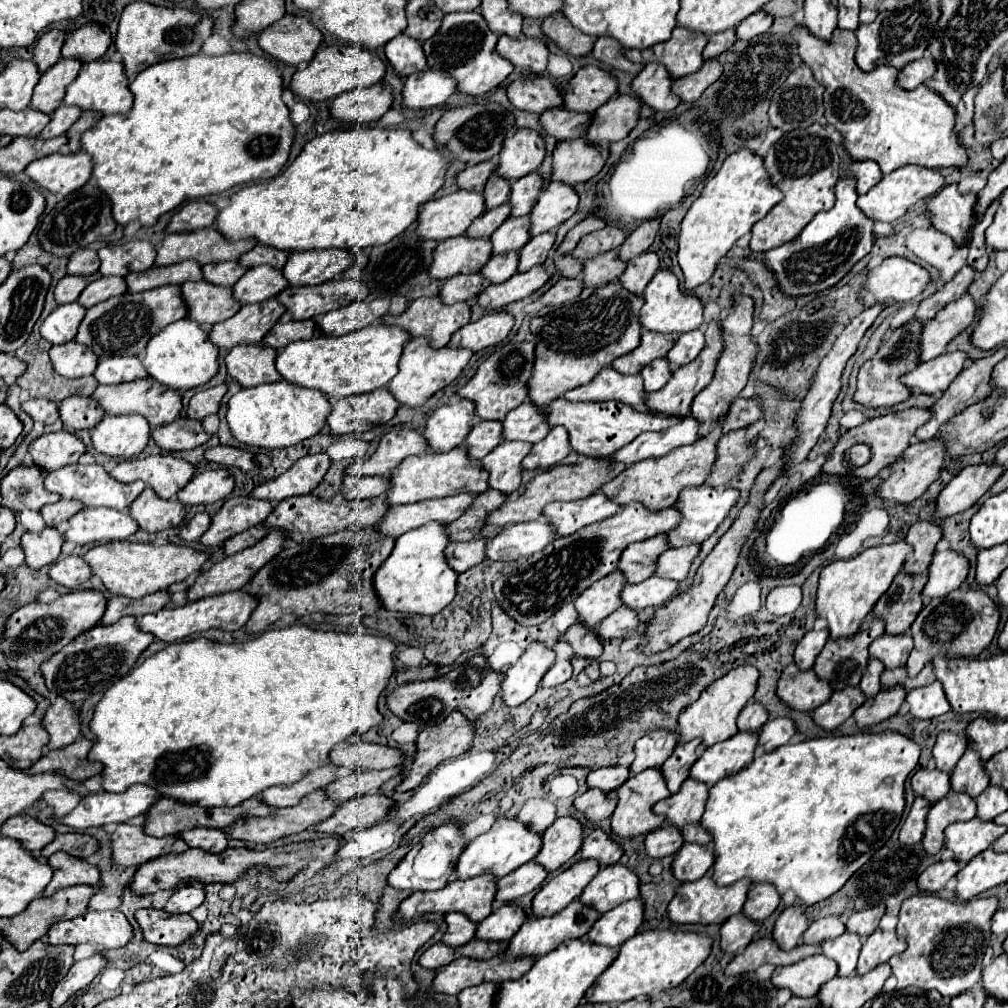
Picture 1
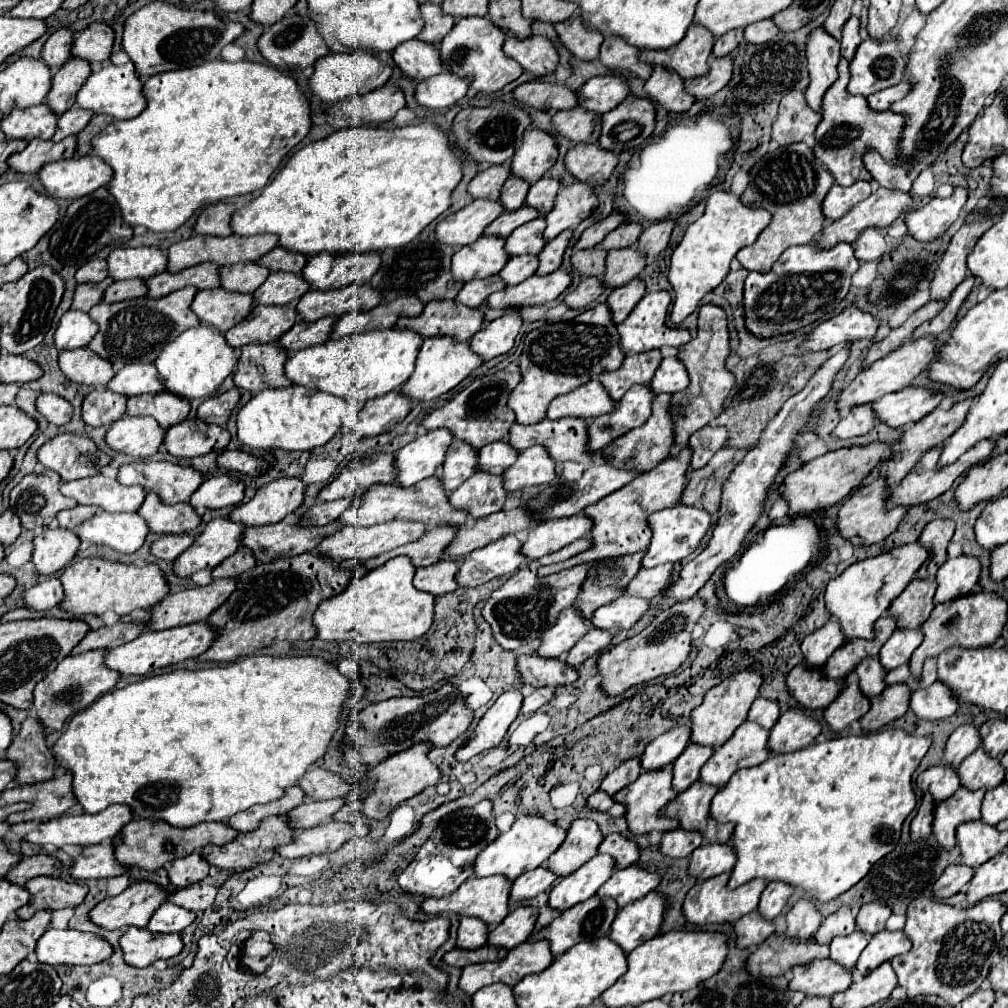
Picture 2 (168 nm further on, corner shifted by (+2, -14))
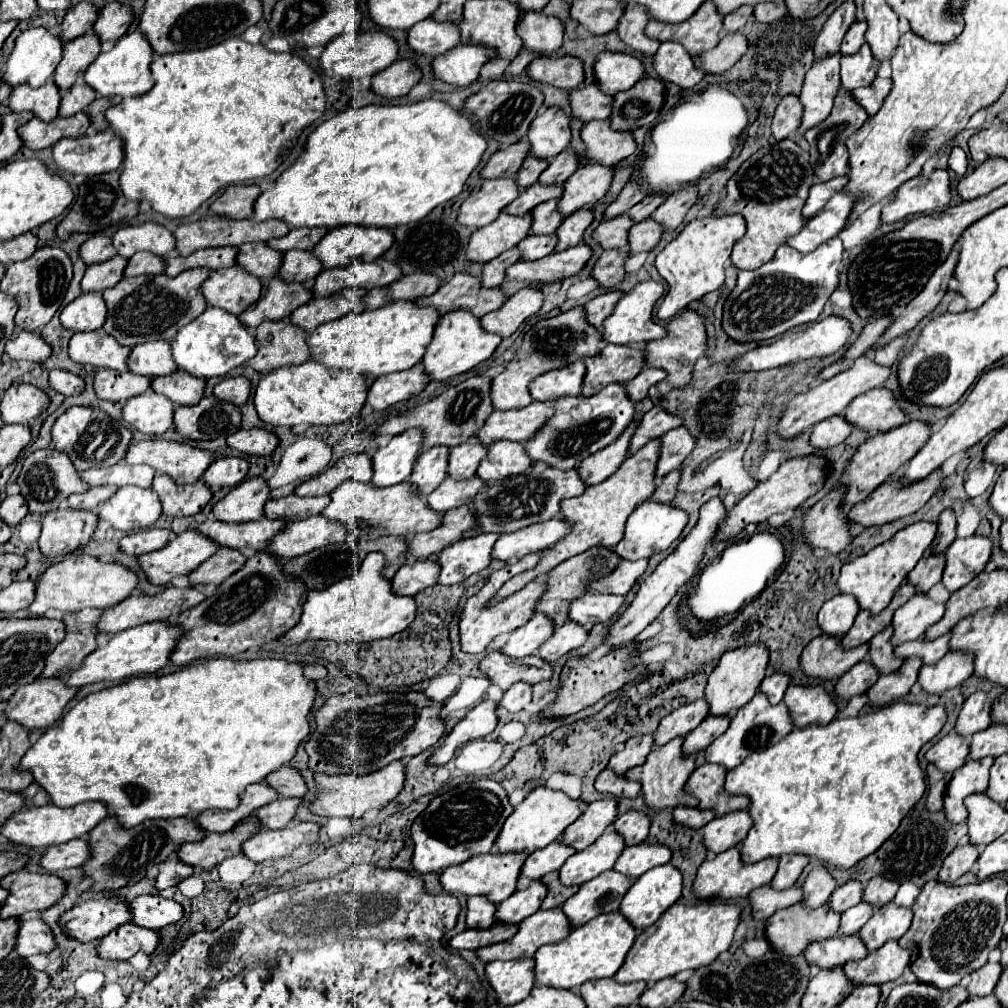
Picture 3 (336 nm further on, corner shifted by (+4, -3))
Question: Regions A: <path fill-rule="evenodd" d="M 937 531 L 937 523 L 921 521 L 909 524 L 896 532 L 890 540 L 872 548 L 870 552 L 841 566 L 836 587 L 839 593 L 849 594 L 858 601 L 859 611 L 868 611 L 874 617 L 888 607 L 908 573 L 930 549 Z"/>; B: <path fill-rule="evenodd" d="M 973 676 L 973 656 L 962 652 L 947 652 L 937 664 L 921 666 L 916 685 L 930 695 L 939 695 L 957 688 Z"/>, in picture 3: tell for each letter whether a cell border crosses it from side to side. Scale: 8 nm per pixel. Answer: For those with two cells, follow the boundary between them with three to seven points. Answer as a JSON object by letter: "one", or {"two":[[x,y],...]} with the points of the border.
{"A":"one","B":"one"}

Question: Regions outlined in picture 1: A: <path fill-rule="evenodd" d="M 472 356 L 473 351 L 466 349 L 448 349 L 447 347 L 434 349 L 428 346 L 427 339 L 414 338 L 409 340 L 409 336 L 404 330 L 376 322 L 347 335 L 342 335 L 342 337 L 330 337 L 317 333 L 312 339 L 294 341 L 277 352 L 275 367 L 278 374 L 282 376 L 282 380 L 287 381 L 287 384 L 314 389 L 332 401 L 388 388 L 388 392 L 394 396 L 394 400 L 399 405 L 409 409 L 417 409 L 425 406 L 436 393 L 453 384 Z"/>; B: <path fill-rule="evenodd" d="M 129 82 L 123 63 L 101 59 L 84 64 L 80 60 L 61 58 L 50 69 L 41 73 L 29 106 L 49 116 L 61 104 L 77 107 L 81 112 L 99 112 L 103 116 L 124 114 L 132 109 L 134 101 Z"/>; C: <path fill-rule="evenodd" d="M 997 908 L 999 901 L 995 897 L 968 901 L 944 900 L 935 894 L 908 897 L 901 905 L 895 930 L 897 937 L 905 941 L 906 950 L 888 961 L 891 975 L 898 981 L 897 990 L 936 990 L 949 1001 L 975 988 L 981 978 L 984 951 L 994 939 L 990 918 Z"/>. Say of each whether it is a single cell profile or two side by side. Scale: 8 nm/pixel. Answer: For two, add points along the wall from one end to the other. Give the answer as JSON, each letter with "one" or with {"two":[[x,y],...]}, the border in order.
{"A":{"two":[[408,339],[401,350],[397,371],[387,383],[387,387]]},"B":{"two":[[84,64],[64,90],[63,103]]},"C":"one"}

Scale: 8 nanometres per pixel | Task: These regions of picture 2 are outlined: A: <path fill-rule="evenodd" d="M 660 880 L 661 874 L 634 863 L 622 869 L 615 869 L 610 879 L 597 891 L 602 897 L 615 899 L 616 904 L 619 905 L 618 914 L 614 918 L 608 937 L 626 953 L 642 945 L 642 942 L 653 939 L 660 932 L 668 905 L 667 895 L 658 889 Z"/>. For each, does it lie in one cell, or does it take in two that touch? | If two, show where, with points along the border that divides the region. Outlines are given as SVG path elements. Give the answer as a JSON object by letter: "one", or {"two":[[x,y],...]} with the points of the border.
{"A":{"two":[[657,889],[649,890],[643,896],[619,908]]}}

